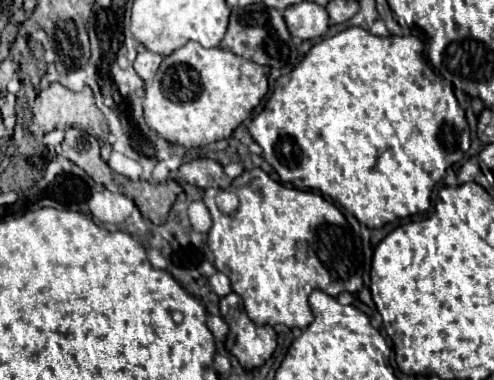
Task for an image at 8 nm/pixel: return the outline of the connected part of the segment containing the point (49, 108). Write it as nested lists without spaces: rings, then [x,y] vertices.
[[[54,82],[50,84],[48,90],[42,90],[40,92],[40,106],[38,106],[38,122],[52,130],[56,126],[74,126],[78,130],[84,130],[88,132],[90,136],[96,136],[96,140],[100,140],[100,146],[102,146],[102,160],[106,162],[110,158],[110,144],[106,144],[106,134],[108,134],[108,124],[106,124],[106,118],[104,114],[96,108],[94,104],[94,96],[92,96],[92,90],[86,86],[84,90],[80,92],[72,92],[68,88],[64,88],[62,84]]]

